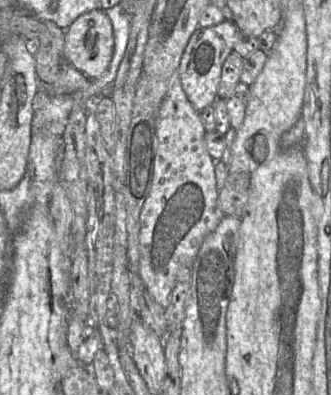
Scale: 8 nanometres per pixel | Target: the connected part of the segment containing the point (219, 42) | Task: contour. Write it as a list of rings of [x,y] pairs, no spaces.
[[[226,19],[211,27],[197,28],[187,43],[181,57],[178,74],[188,100],[198,112],[213,105],[219,98],[218,86],[222,67],[226,58],[234,51],[237,31],[234,22]]]

